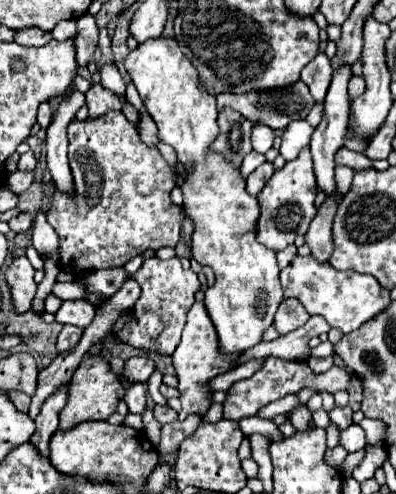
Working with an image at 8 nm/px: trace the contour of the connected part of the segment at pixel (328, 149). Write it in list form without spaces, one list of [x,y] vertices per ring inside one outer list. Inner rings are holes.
[[[340,64],[340,68],[334,70],[332,84],[330,84],[326,100],[324,100],[324,120],[314,130],[312,142],[310,142],[310,152],[312,152],[312,160],[314,160],[314,174],[316,174],[316,180],[318,180],[318,188],[324,190],[326,194],[332,194],[336,190],[336,182],[334,182],[334,154],[338,152],[338,148],[344,146],[344,134],[346,134],[348,110],[350,110],[350,98],[346,94],[346,86],[348,86],[350,78],[352,78],[350,64]]]

